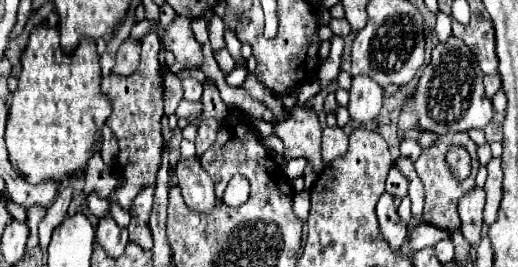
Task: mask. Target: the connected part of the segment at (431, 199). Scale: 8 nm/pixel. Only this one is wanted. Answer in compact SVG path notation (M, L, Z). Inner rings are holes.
M444 134L444 136L436 136L436 142L432 146L428 146L426 150L422 150L420 158L414 162L414 168L424 184L426 190L426 206L424 206L424 222L442 228L442 230L456 230L460 228L460 216L458 216L458 202L462 196L466 196L472 188L474 188L474 180L476 178L468 178L464 182L458 182L452 178L452 174L448 172L448 166L444 162L444 152L448 146L452 144L460 144L464 146L470 156L472 156L472 174L478 174L478 156L476 156L476 144L470 140L468 134Z

